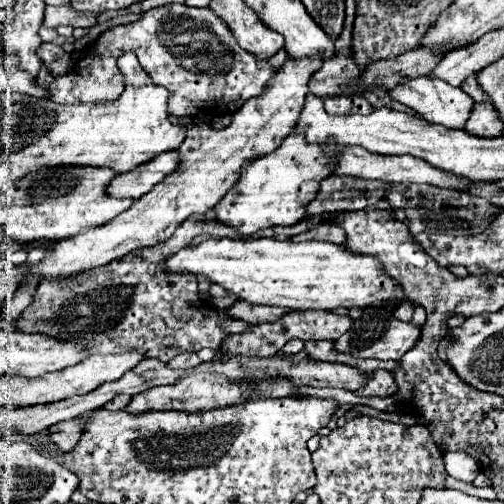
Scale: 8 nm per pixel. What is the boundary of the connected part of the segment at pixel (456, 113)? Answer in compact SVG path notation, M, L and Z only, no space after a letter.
M424 75L418 79L404 79L404 83L398 83L398 87L390 89L388 93L392 99L414 109L428 123L444 125L448 129L464 129L464 123L466 123L466 119L472 111L472 105L474 105L470 95L466 95L460 87L454 87L454 85L446 83L444 79L430 77L430 75Z

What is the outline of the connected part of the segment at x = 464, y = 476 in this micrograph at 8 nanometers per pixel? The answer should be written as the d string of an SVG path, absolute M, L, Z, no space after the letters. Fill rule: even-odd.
M446 453L444 463L448 475L467 483L472 483L474 477L480 473L480 465L466 453Z

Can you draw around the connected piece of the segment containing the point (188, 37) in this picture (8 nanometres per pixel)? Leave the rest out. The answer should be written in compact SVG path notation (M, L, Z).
M172 3L150 9L134 23L104 31L98 41L82 53L70 73L52 79L48 99L66 105L116 101L124 91L124 79L116 59L128 51L138 57L142 69L156 85L170 91L168 113L176 117L192 115L210 121L212 117L234 113L248 99L262 95L266 83L276 75L268 59L258 59L238 47L228 25L208 7L194 9Z

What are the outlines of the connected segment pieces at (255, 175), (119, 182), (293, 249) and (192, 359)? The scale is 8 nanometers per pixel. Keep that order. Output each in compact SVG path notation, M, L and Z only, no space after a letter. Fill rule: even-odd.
M290 133L276 151L246 163L240 173L240 179L214 207L216 221L236 229L242 237L250 237L256 231L278 225L290 227L302 221L302 217L306 217L304 209L308 201L316 197L320 181L332 173L332 155L336 151L336 143L310 145L302 139L302 135Z
M166 151L152 159L150 163L144 163L142 167L136 167L128 173L118 175L110 187L108 193L114 197L130 197L130 199L140 199L148 191L152 191L154 185L162 183L170 173L174 173L180 165L180 155L178 151Z
M206 239L202 241L200 245L186 245L182 247L178 253L170 255L166 259L166 269L172 271L172 273L188 273L188 275L196 275L196 277L206 277L210 279L212 283L218 283L222 289L226 289L230 295L236 295L238 299L244 299L248 303L256 303L256 305L276 305L276 307L290 307L290 309L300 309L300 311L306 311L306 309L336 309L336 307L382 307L382 303L386 303L388 299L402 299L406 301L406 295L404 291L400 289L400 285L390 279L376 257L366 257L366 255L356 255L356 253L350 253L346 251L344 247L340 245L334 245L334 243L326 243L326 241L302 241L302 243L296 243L296 241L276 241L276 239Z
M180 353L176 357L172 357L168 361L168 367L174 367L174 369L192 369L192 367L198 367L202 361L198 359L196 353Z

